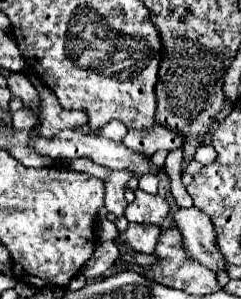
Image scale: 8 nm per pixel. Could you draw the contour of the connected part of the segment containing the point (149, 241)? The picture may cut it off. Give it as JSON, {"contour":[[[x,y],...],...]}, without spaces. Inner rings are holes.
{"contour":[[[130,224],[128,230],[118,236],[118,242],[126,242],[136,252],[152,254],[154,246],[160,238],[160,232],[162,232],[162,228],[154,226],[154,224]]]}

